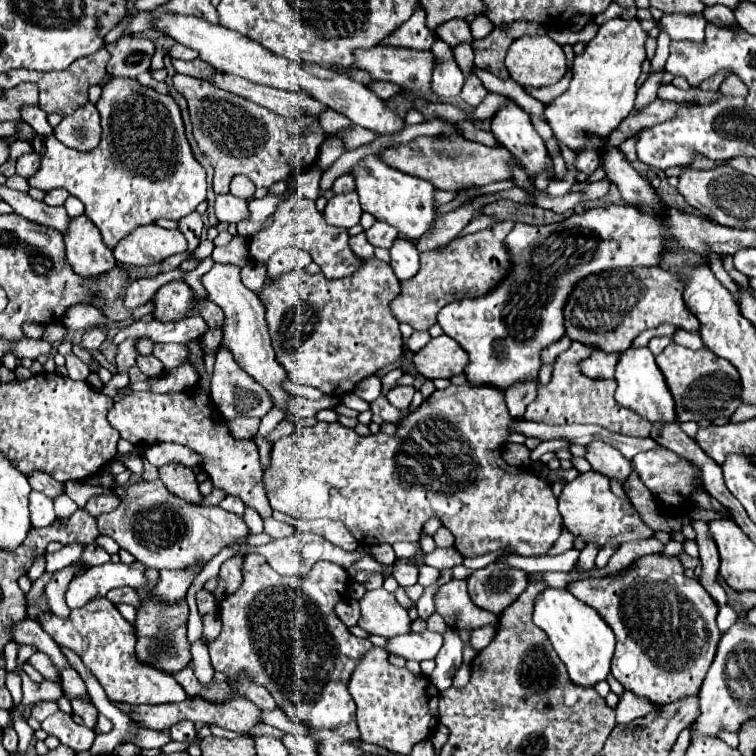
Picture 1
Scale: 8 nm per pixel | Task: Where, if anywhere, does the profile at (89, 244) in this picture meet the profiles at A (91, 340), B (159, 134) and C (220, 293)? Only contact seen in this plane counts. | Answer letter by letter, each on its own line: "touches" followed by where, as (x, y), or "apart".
A: apart
B: touches (98, 232)
C: apart

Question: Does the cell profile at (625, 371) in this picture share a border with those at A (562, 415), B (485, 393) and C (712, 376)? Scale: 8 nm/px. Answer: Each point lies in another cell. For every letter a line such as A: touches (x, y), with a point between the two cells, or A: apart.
A: touches (627, 407)
B: apart
C: touches (667, 387)

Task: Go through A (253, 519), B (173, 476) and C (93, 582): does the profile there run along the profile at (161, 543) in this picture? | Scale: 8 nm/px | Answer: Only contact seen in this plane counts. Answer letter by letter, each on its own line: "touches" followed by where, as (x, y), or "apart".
A: touches (245, 525)
B: touches (176, 494)
C: touches (142, 563)

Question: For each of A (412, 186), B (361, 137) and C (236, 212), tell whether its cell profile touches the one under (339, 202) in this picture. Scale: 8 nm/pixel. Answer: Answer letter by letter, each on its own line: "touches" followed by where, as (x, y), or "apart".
A: touches (359, 201)
B: apart
C: apart

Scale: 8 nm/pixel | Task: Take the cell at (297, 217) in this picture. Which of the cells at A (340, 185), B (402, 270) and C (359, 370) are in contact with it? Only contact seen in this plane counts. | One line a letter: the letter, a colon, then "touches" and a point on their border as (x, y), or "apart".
A: apart
B: apart
C: touches (341, 277)

